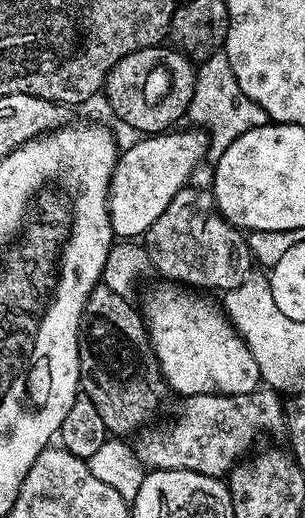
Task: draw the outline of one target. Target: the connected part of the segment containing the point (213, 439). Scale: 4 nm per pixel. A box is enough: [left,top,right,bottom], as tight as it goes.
[132,387,287,478]

